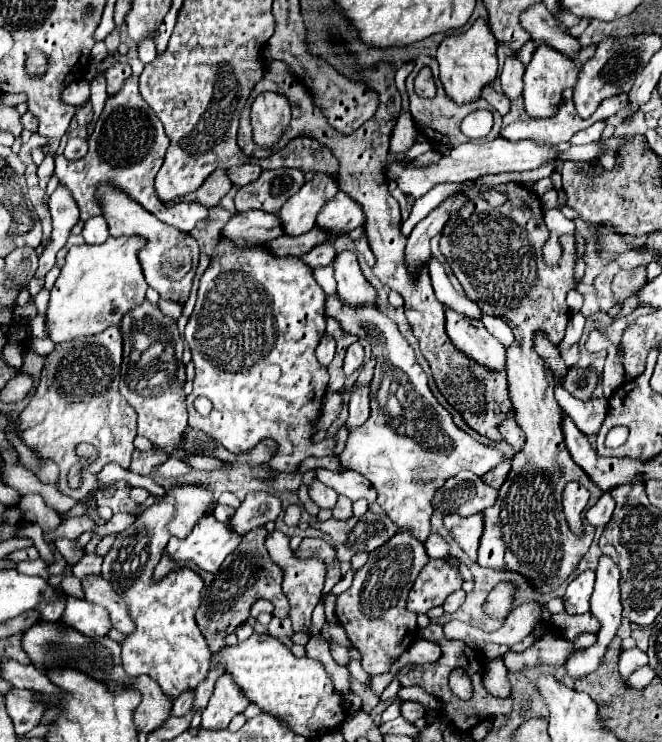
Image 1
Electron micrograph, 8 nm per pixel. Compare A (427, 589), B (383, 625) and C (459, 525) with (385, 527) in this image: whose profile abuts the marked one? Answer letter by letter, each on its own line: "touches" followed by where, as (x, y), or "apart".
A: apart
B: touches (386, 542)
C: apart

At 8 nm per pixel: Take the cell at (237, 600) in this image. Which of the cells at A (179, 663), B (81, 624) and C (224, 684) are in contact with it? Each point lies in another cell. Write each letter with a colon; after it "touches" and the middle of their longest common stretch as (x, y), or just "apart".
A: touches (196, 612)
B: apart
C: apart

